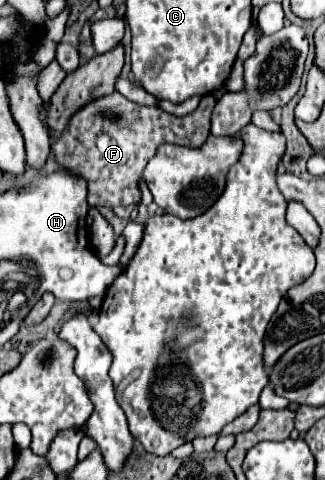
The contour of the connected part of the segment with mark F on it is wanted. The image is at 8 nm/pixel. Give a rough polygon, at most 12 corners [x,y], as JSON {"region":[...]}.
{"region":[[113,91],[51,143],[91,207],[139,205],[161,143],[201,147],[215,99],[175,117]]}

